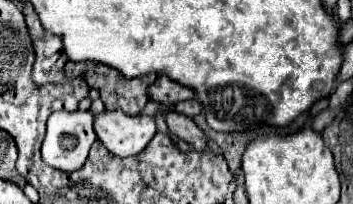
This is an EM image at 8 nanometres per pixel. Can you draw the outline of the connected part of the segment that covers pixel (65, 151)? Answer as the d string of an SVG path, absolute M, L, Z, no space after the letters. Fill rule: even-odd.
M83 110L53 112L49 116L47 134L45 134L45 140L43 140L43 146L41 146L43 162L57 168L57 170L63 170L63 172L79 170L85 164L89 148L95 140L97 140L97 134L93 130L93 114L89 110L85 110L85 112Z

